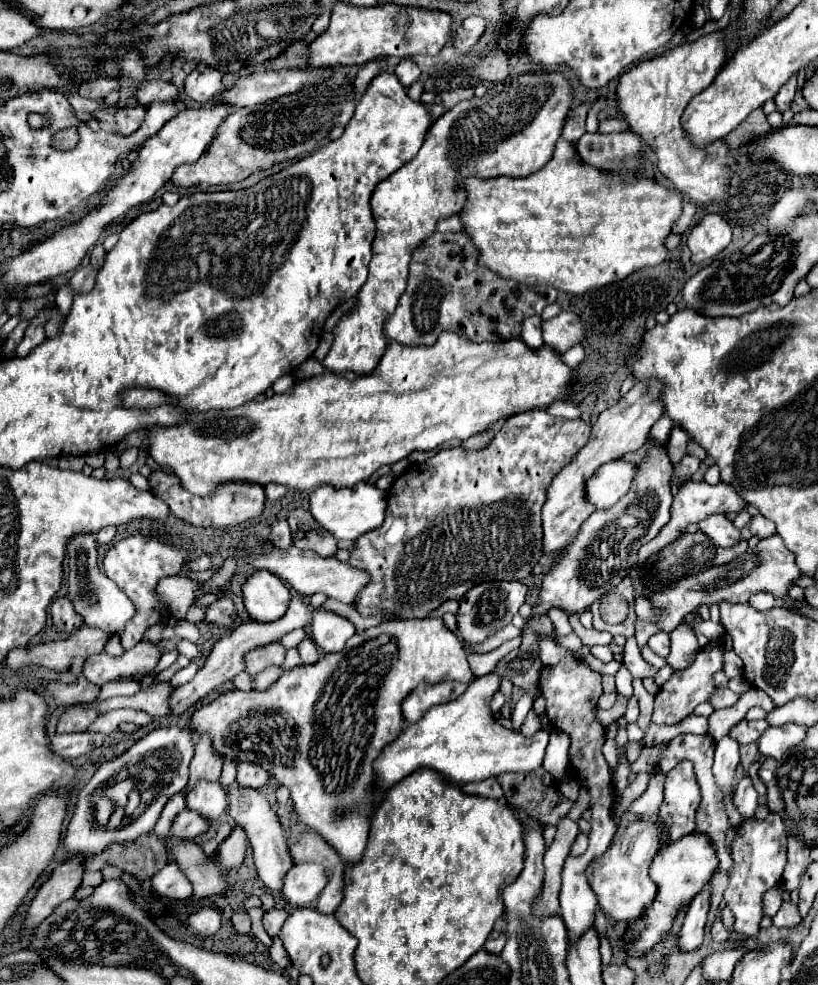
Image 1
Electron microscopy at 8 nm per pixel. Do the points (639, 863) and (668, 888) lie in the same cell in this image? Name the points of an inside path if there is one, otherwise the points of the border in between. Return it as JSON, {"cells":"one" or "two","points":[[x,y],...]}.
{"cells":"two","points":[[629,925],[633,924],[639,917],[642,917],[645,911],[649,910],[654,898],[657,896],[658,885],[650,876],[650,866],[660,849]]}

